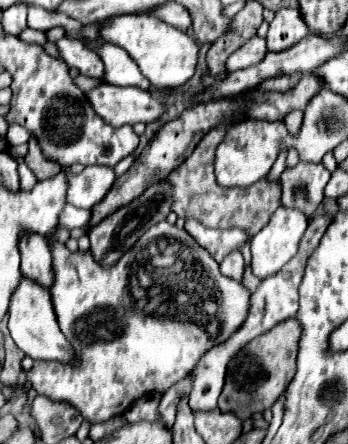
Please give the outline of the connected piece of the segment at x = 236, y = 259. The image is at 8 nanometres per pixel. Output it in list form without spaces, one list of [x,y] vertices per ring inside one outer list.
[[[240,250],[238,252],[230,252],[222,262],[220,262],[220,272],[232,280],[242,280],[242,272],[244,272],[244,260]]]

